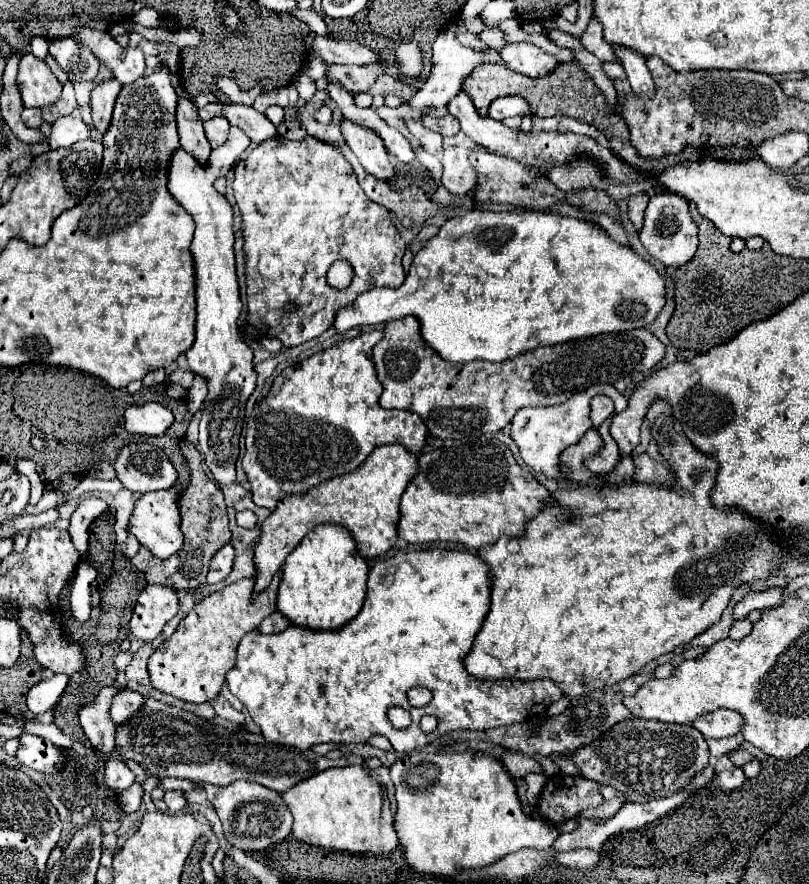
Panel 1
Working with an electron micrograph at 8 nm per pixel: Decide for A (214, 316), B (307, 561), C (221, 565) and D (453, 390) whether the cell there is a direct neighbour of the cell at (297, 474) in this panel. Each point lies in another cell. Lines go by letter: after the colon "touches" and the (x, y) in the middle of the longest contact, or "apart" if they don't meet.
A: touches (243, 430)
B: apart
C: apart
D: touches (382, 389)

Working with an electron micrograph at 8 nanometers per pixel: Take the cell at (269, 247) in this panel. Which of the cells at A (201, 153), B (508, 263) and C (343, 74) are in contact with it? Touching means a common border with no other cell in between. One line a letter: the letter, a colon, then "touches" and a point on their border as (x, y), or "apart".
A: apart
B: touches (367, 291)
C: apart

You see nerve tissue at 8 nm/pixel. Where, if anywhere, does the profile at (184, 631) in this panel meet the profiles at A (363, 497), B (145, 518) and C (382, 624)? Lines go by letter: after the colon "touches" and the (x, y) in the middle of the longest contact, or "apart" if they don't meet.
A: touches (267, 584)
B: apart
C: touches (237, 648)

